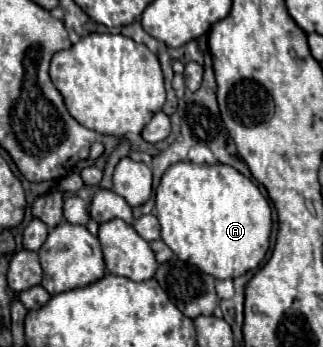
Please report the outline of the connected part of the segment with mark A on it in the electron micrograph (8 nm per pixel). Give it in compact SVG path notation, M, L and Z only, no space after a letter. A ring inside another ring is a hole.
M178 161L170 165L156 187L154 215L162 225L162 241L178 255L178 259L200 267L204 273L216 279L236 279L246 271L256 269L270 247L270 205L260 189L230 165L196 165L190 161Z

